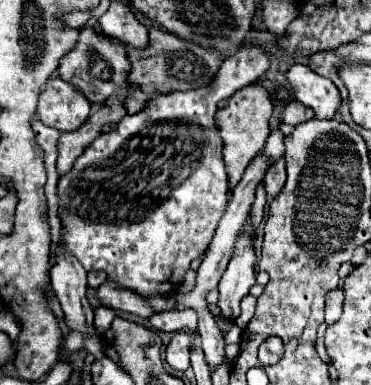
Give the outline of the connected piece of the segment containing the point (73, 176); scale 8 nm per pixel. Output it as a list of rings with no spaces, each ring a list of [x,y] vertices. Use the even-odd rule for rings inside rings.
[[[259,44],[243,46],[223,60],[215,80],[207,88],[157,94],[145,110],[125,116],[115,130],[97,136],[75,160],[73,168],[57,182],[63,250],[73,254],[87,272],[103,270],[107,272],[107,280],[131,288],[137,294],[153,296],[169,294],[169,290],[177,292],[191,260],[205,254],[229,202],[229,184],[221,154],[223,144],[215,128],[217,104],[233,96],[239,88],[257,82],[267,70],[269,52]]]

